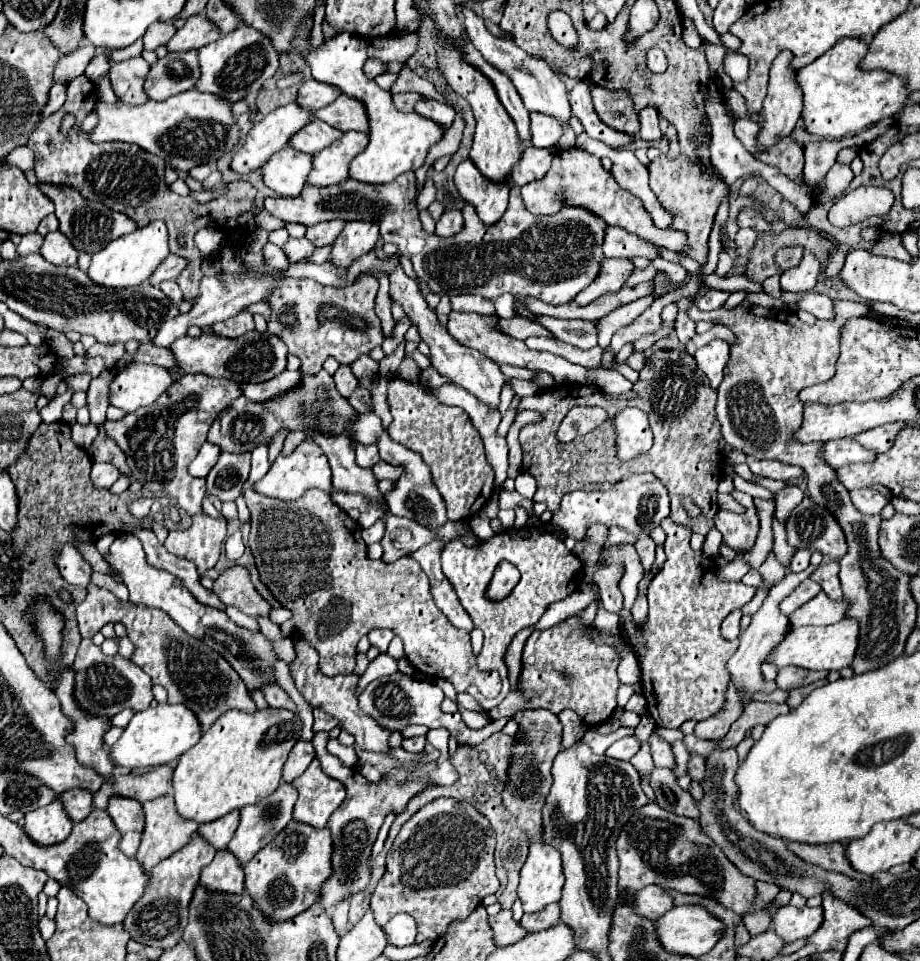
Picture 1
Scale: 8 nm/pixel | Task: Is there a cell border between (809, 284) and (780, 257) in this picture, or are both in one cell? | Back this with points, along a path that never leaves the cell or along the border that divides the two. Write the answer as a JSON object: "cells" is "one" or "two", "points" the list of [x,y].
{"cells":"two","points":[[782,273],[785,270],[789,270],[789,268],[793,268],[793,266],[799,264],[799,262],[802,260],[802,253],[804,253],[804,249]]}

